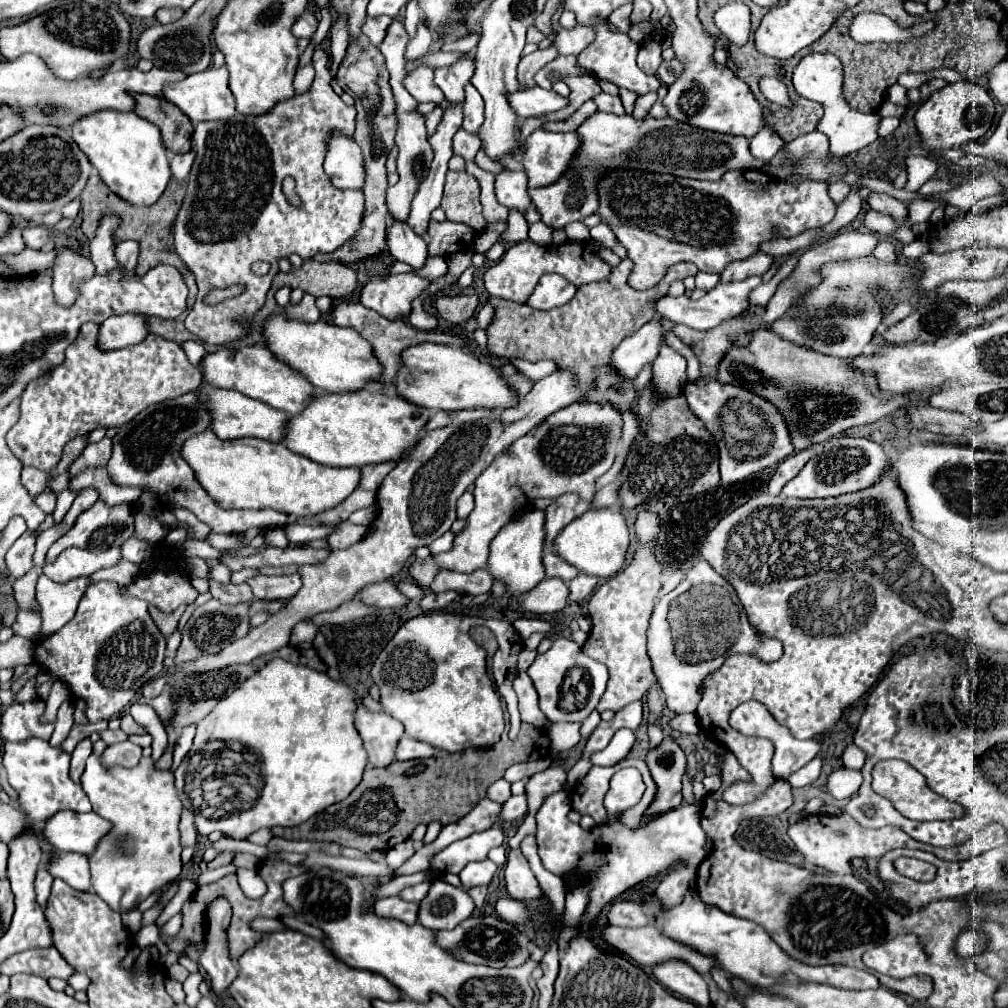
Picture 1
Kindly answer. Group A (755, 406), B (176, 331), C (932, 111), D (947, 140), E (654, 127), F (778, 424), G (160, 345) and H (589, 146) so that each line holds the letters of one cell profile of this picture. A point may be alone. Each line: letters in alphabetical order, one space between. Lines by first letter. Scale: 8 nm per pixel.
A F
B
C D
E H
G

